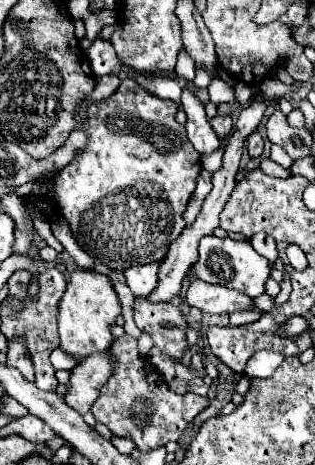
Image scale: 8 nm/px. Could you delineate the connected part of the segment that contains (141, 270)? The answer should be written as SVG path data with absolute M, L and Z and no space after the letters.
M158 264L130 266L124 270L126 284L134 292L134 296L148 296L148 292L156 288L156 272L158 272Z

